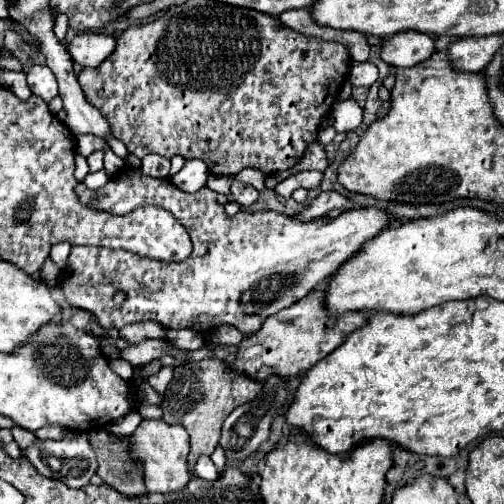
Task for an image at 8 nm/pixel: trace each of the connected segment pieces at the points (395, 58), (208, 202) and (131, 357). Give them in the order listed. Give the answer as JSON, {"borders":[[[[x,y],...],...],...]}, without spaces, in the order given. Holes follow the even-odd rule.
{"borders":[[[[425,32],[393,34],[381,48],[381,60],[389,66],[415,66],[435,52],[433,38]]],[[[125,168],[97,194],[79,184],[77,196],[85,206],[113,214],[129,214],[141,206],[159,206],[189,230],[193,242],[191,256],[175,264],[107,248],[71,248],[63,292],[71,306],[93,312],[105,330],[153,320],[165,330],[187,328],[209,334],[219,324],[231,324],[245,336],[253,334],[265,318],[323,286],[367,240],[397,224],[387,210],[375,206],[345,210],[335,220],[317,218],[303,222],[297,216],[279,212],[253,214],[249,210],[239,210],[229,218],[224,206],[217,202],[217,192],[211,188],[203,186],[199,192],[187,194],[165,178],[145,176],[139,168]],[[118,290],[127,294],[125,304],[119,308],[113,304],[113,294]],[[245,292],[253,294],[251,302],[243,302]]],[[[143,340],[137,346],[125,348],[121,352],[121,358],[129,360],[133,366],[139,366],[139,364],[147,364],[159,359],[165,354],[171,354],[171,348],[169,348],[167,340]]]]}

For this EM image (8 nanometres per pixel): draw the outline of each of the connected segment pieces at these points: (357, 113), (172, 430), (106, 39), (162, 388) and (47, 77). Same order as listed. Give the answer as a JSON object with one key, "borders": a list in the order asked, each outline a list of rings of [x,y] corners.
{"borders":[[[[343,100],[337,102],[333,108],[333,128],[337,134],[349,134],[349,130],[355,130],[363,122],[363,108],[355,100]]],[[[143,420],[141,426],[131,436],[131,450],[133,450],[133,460],[139,460],[143,464],[147,492],[169,494],[183,490],[189,484],[191,480],[187,464],[189,434],[183,426],[169,426],[163,420]]],[[[81,32],[77,34],[69,48],[69,54],[75,62],[79,62],[81,66],[99,66],[113,50],[115,50],[117,42],[115,36],[111,34],[97,34],[97,32]]],[[[163,366],[163,368],[161,368],[155,376],[151,376],[147,382],[149,382],[152,388],[161,396],[164,396],[169,380],[171,380],[171,372],[173,372],[173,368],[171,368],[171,366]]],[[[33,66],[27,72],[27,84],[31,88],[31,92],[39,98],[43,98],[45,102],[51,102],[57,96],[57,80],[55,74],[51,72],[51,68],[47,66]]]]}

